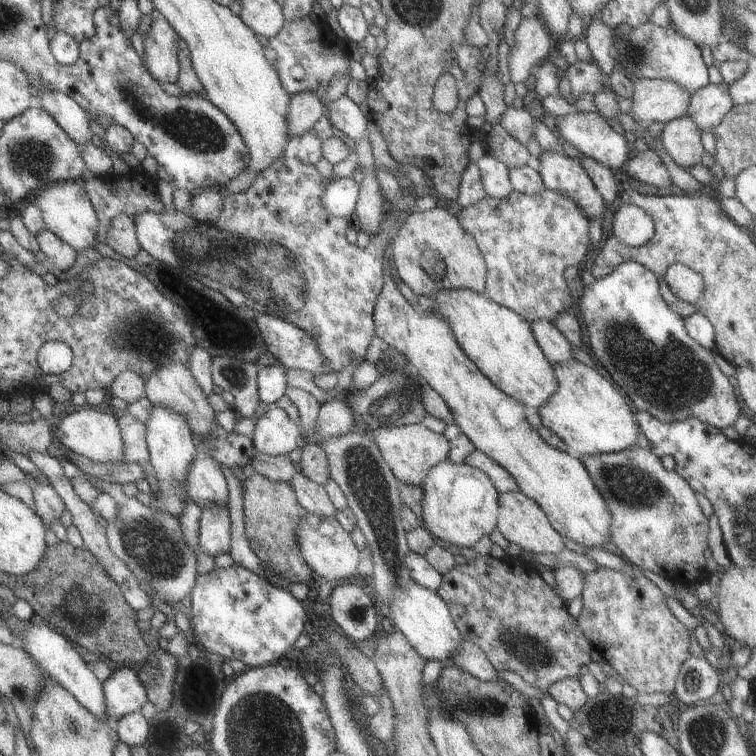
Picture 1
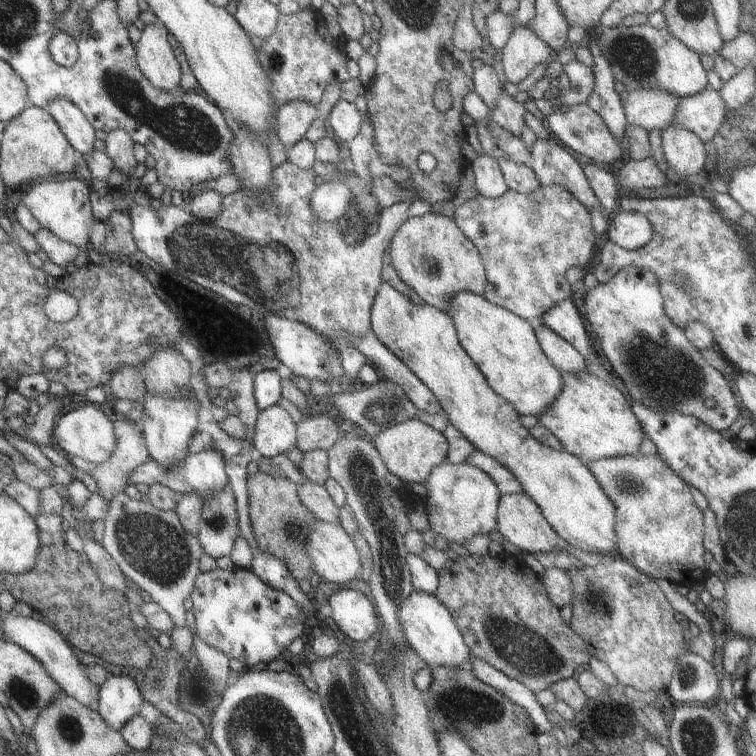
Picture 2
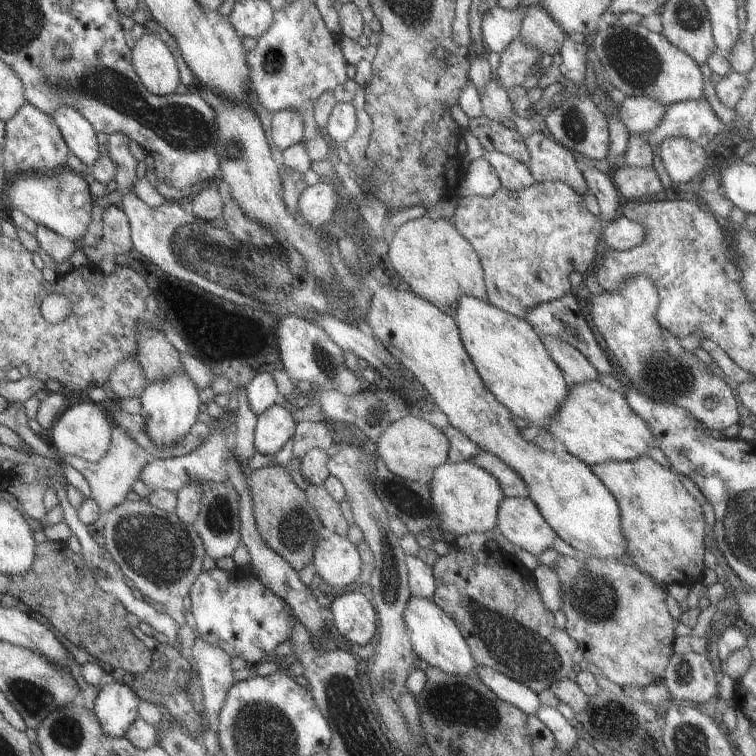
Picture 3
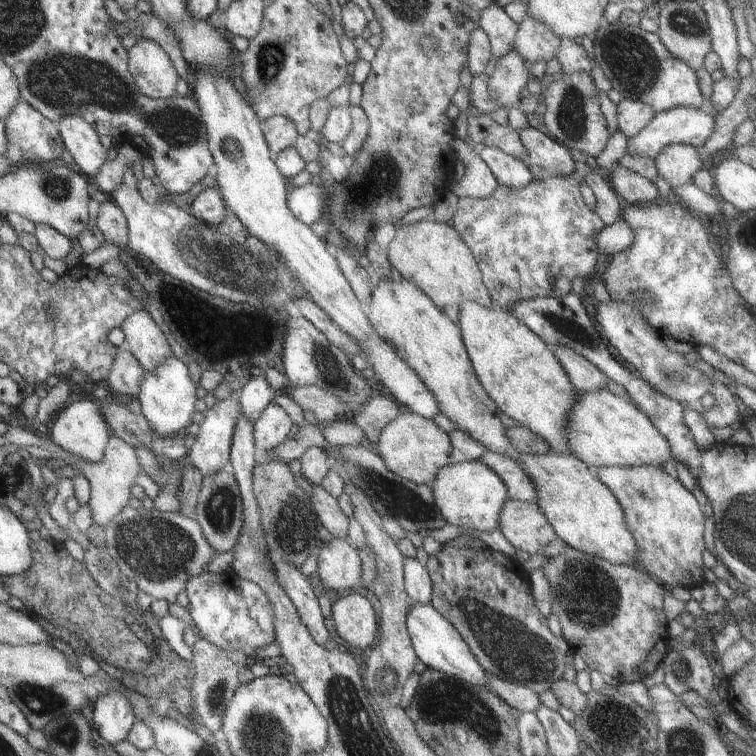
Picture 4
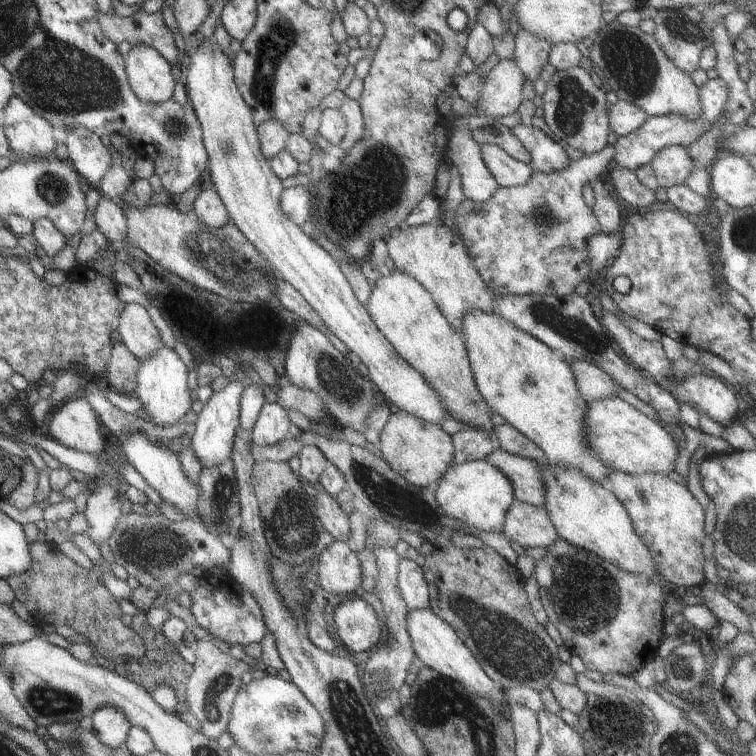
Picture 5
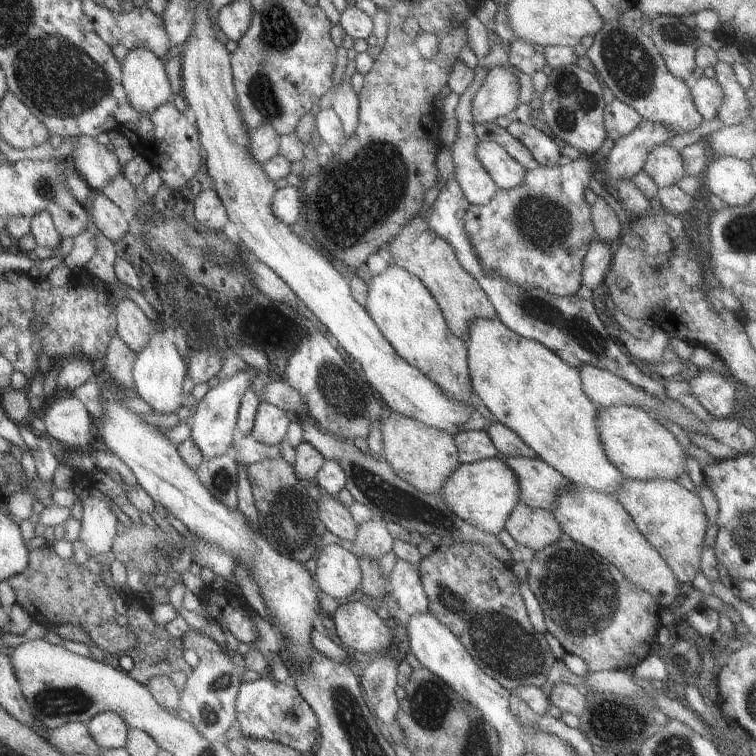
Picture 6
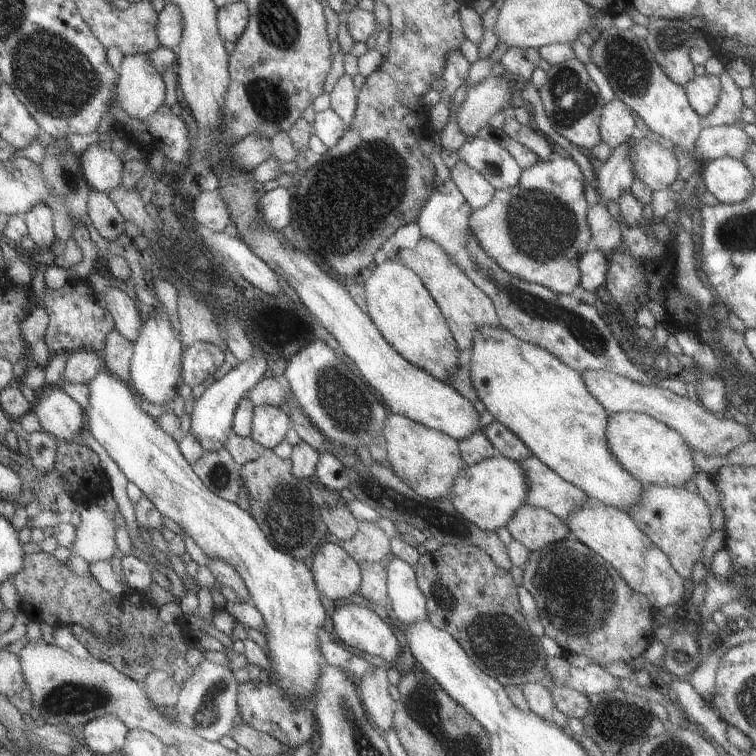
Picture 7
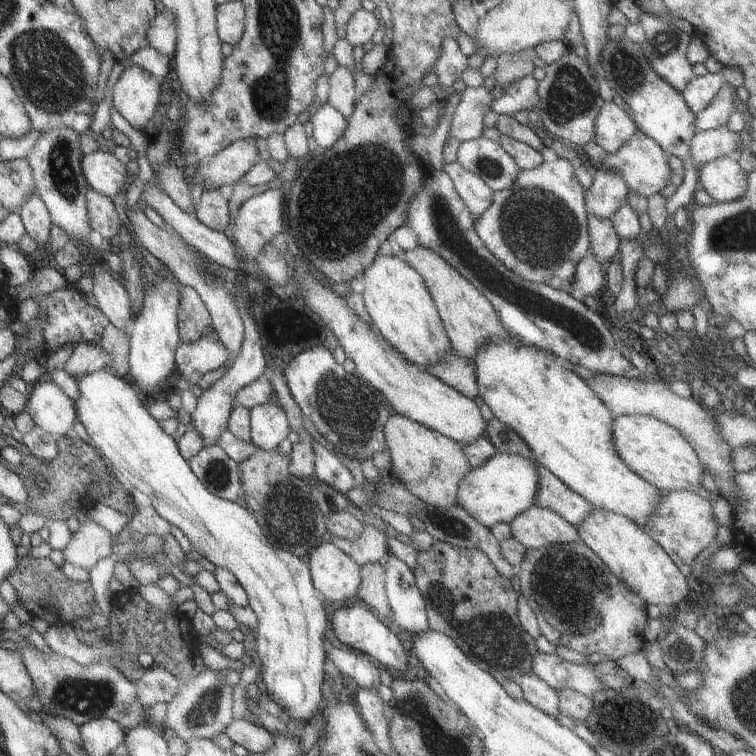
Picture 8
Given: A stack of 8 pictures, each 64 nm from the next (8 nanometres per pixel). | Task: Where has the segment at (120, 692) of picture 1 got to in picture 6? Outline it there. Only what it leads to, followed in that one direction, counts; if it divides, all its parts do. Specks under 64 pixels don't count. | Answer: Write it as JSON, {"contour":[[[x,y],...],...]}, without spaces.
{"contour":[[[112,711],[95,714],[86,725],[90,736],[105,749],[123,747],[130,729],[121,716]]]}

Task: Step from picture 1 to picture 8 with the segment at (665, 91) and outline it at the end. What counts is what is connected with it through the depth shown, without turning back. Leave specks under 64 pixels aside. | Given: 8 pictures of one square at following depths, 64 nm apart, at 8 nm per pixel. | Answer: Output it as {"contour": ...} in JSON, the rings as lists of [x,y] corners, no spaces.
{"contour":[[[604,102],[595,122],[594,142],[606,152],[616,152],[636,131],[636,124],[621,106]]]}

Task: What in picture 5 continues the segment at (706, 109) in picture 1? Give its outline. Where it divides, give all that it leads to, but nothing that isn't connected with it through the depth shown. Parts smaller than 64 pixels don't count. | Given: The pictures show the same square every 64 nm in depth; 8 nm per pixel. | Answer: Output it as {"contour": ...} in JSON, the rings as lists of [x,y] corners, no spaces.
{"contour":[[[664,115],[650,117],[640,128],[634,132],[618,138],[615,142],[615,155],[612,166],[635,171],[638,166],[649,163],[654,155],[661,149],[670,145],[691,145],[706,131],[711,129],[712,123],[704,118],[689,119],[684,115]]]}

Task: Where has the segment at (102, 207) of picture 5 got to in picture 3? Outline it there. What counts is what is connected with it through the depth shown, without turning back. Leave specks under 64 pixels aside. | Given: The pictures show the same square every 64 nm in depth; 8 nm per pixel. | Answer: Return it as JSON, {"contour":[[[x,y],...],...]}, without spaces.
{"contour":[[[104,205],[101,221],[103,233],[101,241],[96,246],[79,246],[88,256],[89,263],[98,266],[103,256],[130,252],[133,246],[129,231],[129,220],[120,206]]]}

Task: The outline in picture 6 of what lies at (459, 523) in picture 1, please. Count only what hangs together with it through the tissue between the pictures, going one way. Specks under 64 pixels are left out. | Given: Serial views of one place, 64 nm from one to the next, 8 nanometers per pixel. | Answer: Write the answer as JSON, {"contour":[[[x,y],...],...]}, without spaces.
{"contour":[[[496,456],[473,463],[460,463],[448,475],[440,496],[457,517],[482,532],[498,535],[503,530],[508,515],[519,503],[519,484],[512,469]]]}

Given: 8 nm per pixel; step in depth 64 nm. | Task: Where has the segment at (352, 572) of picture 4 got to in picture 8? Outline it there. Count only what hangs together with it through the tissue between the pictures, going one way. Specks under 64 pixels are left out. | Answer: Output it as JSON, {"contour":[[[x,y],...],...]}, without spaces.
{"contour":[[[328,541],[308,555],[312,586],[321,597],[335,605],[353,603],[361,586],[361,567]]]}

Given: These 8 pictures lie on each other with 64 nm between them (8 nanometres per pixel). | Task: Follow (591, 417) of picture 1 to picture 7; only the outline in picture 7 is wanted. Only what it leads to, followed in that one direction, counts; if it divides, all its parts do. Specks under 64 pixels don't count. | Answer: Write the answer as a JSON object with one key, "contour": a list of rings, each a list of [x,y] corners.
{"contour":[[[620,411],[609,413],[606,425],[606,440],[613,457],[628,471],[636,480],[645,485],[672,485],[685,487],[686,484],[699,471],[694,464],[693,452],[677,430],[666,426],[663,422],[648,416],[646,413],[636,411]]]}

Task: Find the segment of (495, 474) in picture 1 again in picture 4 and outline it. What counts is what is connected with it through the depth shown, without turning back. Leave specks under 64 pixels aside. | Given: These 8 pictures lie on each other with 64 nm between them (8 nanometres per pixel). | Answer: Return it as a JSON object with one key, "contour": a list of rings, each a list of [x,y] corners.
{"contour":[[[488,449],[477,459],[498,474],[506,485],[508,499],[535,502],[537,499],[535,486],[517,460]]]}

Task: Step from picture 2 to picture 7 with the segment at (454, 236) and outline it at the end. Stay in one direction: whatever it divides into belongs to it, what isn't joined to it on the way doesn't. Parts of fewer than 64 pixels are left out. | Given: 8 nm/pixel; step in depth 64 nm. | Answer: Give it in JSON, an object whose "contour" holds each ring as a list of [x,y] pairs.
{"contour":[[[426,237],[411,249],[400,249],[395,259],[413,270],[424,283],[432,298],[442,311],[459,350],[471,350],[475,332],[484,327],[500,327],[499,318],[492,301],[450,260],[442,245]]]}

